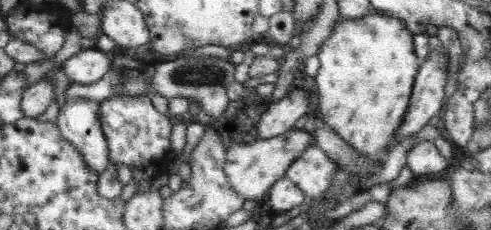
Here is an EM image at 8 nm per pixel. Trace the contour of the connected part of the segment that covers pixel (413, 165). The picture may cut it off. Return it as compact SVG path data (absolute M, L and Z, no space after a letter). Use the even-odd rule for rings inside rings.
M419 139L407 150L404 165L414 176L418 176L442 172L449 164L445 162L431 141Z

